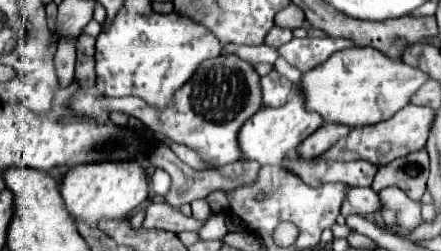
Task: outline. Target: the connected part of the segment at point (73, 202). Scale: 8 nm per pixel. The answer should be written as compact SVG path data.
M94 163L88 167L68 169L62 177L62 199L74 221L84 221L90 229L98 227L102 219L126 219L146 197L148 181L140 163Z

